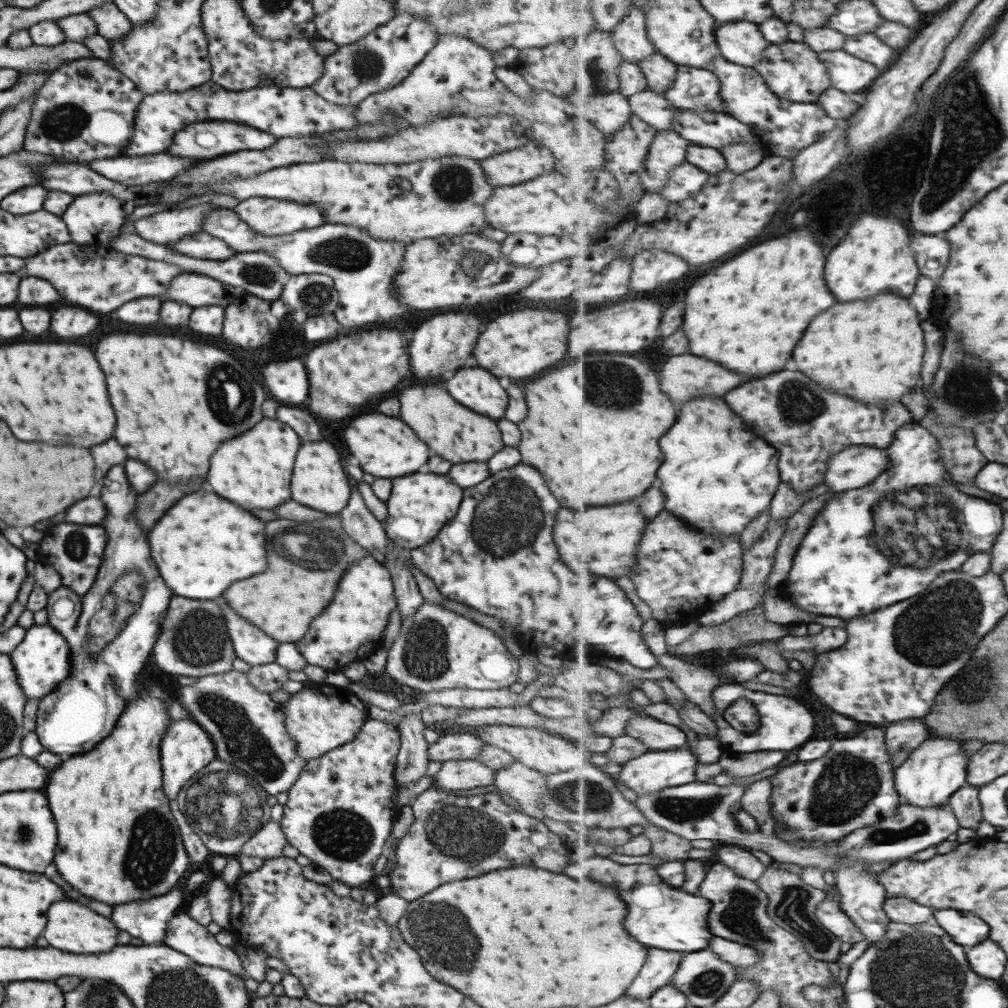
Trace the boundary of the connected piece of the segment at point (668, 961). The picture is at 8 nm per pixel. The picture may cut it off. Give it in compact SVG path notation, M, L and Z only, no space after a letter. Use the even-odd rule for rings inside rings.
M651 948L645 968L641 970L641 976L633 982L633 986L628 989L627 996L647 1002L656 990L672 983L677 971L680 970L684 955L685 953L681 951Z

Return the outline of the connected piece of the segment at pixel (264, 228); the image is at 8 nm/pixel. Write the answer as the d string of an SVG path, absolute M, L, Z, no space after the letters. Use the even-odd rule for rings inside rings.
M248 198L239 202L233 212L254 232L263 236L281 236L324 223L324 210L316 204L290 200Z

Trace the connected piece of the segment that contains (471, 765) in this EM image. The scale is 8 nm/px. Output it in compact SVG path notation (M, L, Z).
M477 759L445 760L432 777L434 788L450 790L469 790L477 786L493 785L494 770Z

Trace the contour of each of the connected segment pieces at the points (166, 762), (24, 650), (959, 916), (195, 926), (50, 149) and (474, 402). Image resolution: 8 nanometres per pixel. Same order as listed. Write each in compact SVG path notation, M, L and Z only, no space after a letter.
M182 718L173 720L167 726L167 732L161 738L159 756L161 756L161 770L163 770L162 788L165 796L170 800L175 799L179 790L189 782L193 774L216 759L216 752L209 735L195 721Z
M33 624L25 631L25 636L19 645L8 654L26 700L40 699L70 676L70 649L65 639L57 633L48 624Z
M955 909L935 910L934 915L957 944L963 947L977 946L990 938L990 924L973 913Z
M177 913L172 918L167 923L163 945L181 952L201 966L222 968L243 980L248 978L237 953L230 947L217 944L205 925L199 924L187 913Z
M93 58L87 60L79 59L64 62L54 71L49 72L48 77L44 80L44 84L37 91L35 100L32 102L30 117L27 121L26 129L24 130L24 143L22 144L22 148L27 152L31 151L37 152L39 154L49 154L50 156L61 156L61 158L65 158L65 160L79 160L79 162L81 162L81 160L95 160L95 158L113 158L113 156L117 156L121 150L119 150L119 148L103 148L103 144L95 144L95 142L89 138L89 134L87 134L87 128L85 128L85 124L87 124L87 118L89 118L89 114L91 114L91 112L99 112L99 110L111 110L111 112L117 112L117 114L121 114L122 118L127 120L127 122L129 122L129 126L131 127L131 122L134 120L134 116L141 98L142 94L139 90L137 90L136 85L133 84L133 81L129 80L126 76L123 76L118 70L111 68L110 65L105 61Z
M481 368L457 370L451 380L445 382L445 390L451 392L453 400L461 406L489 418L501 418L507 406L505 390L497 378Z

